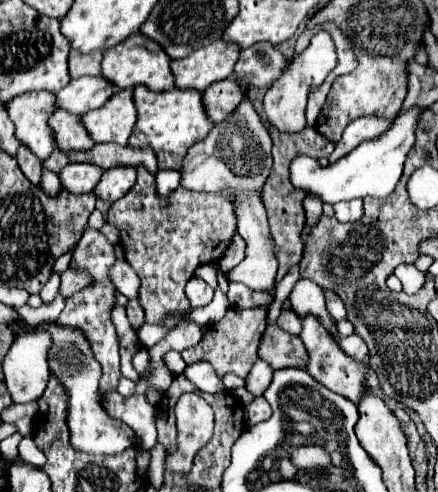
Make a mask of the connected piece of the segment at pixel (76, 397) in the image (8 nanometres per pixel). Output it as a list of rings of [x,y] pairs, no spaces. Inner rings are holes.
[[[56,323],[40,327],[52,333],[52,349],[50,349],[50,371],[60,377],[68,393],[68,427],[70,427],[70,441],[78,451],[94,453],[94,455],[118,455],[124,449],[134,445],[134,431],[118,419],[108,417],[104,407],[100,405],[98,381],[100,381],[100,365],[92,355],[92,349],[82,333],[74,329],[64,329]]]

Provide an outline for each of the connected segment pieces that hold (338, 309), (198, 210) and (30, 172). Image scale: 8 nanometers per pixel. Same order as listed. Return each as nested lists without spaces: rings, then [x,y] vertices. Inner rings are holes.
[[[326,291],[326,307],[328,307],[328,313],[330,313],[336,321],[346,319],[346,307],[344,307],[344,303],[336,297],[336,293]]]
[[[144,167],[136,169],[134,187],[108,211],[108,223],[118,227],[126,261],[142,279],[140,305],[146,323],[162,323],[172,313],[188,313],[184,285],[202,263],[218,261],[236,233],[236,215],[228,199],[178,187],[168,197],[156,195],[156,181]]]
[[[20,145],[16,159],[18,159],[20,169],[28,177],[28,181],[32,181],[32,185],[40,185],[40,179],[42,179],[42,163],[40,163],[40,159],[34,157],[34,153],[30,149],[26,149],[24,145]]]

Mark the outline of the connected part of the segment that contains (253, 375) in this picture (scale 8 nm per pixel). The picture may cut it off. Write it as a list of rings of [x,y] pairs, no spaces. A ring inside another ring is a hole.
[[[256,361],[254,365],[252,365],[252,369],[250,369],[250,373],[246,375],[246,389],[254,395],[254,397],[258,397],[258,395],[262,395],[264,393],[264,389],[270,385],[270,379],[272,379],[272,369],[266,365],[266,361]]]

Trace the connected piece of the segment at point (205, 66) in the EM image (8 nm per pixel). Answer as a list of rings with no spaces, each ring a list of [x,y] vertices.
[[[216,41],[204,49],[196,49],[190,57],[174,59],[170,63],[174,87],[204,91],[208,85],[222,81],[234,73],[238,61],[238,47]]]

